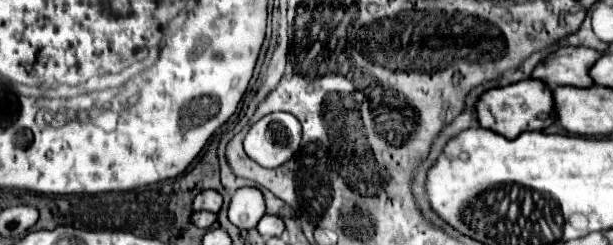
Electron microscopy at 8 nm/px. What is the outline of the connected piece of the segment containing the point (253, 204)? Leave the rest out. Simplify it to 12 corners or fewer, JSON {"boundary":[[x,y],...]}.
{"boundary":[[237,189],[229,221],[253,229],[265,215],[259,189]]}

